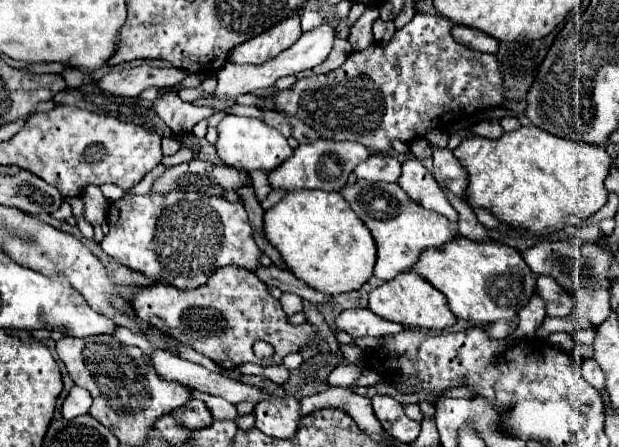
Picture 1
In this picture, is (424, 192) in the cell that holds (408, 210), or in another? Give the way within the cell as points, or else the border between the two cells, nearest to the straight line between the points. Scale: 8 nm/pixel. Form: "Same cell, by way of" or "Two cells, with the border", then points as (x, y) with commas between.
Two cells, with the border (397, 183), (411, 197), (411, 200), (414, 200), (419, 206), (446, 216), (447, 220), (450, 220), (450, 223), (455, 226)

